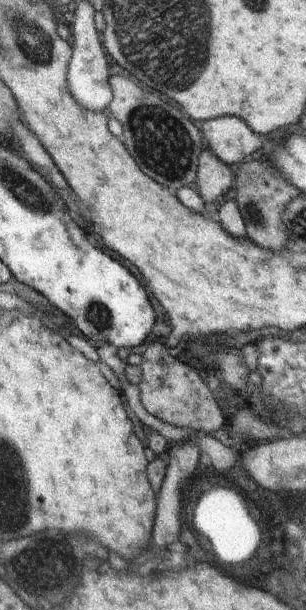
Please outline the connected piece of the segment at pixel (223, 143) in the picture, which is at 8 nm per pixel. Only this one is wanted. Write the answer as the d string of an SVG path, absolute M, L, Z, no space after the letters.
M222 116L201 122L203 136L207 138L207 146L221 162L231 165L234 162L243 162L246 156L249 156L257 150L263 148L265 139L257 135L243 119L236 116Z

